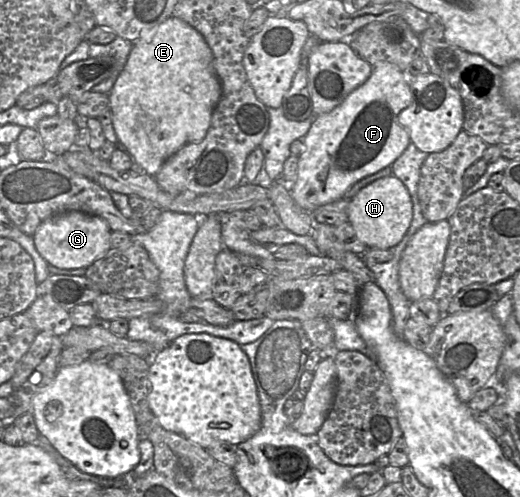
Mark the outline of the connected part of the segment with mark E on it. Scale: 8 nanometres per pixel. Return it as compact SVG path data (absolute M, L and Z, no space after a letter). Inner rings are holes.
M171 16L164 22L160 23L154 30L148 32L133 43L134 44L128 55L127 61L108 94L109 109L112 111L112 123L118 141L127 148L127 150L135 158L137 163L143 167L146 174L155 176L163 163L170 156L175 154L181 147L189 143L200 142L205 138L211 124L213 111L221 98L222 87L213 67L212 51L205 41L204 37L190 24L179 18Z

